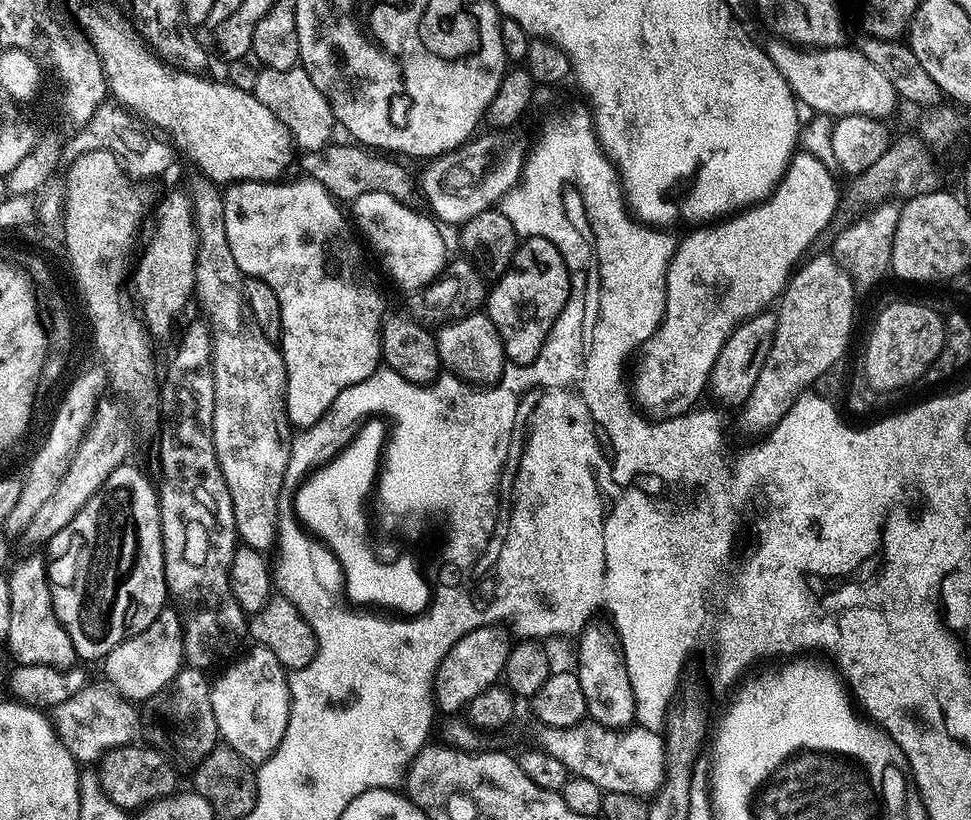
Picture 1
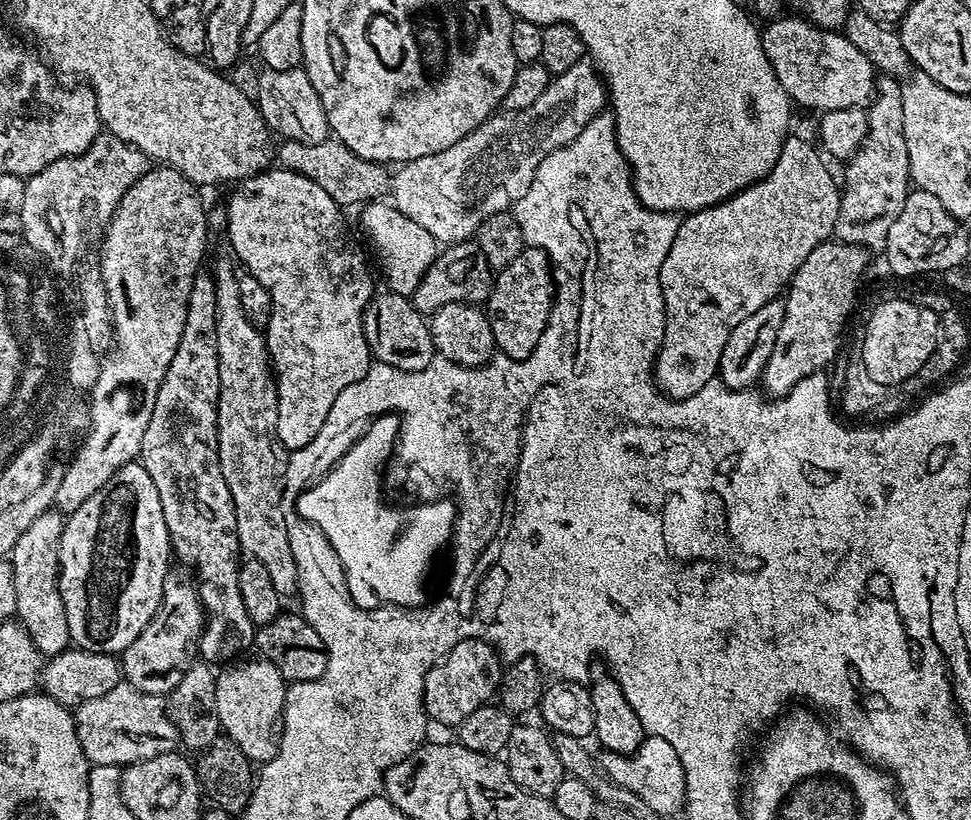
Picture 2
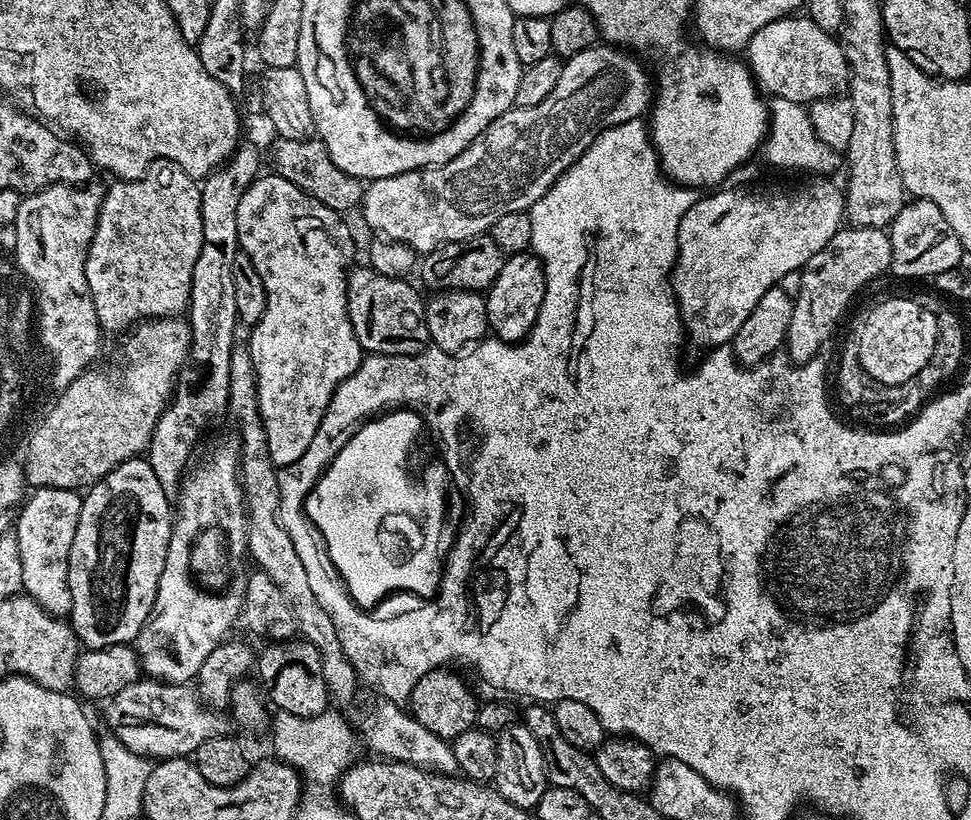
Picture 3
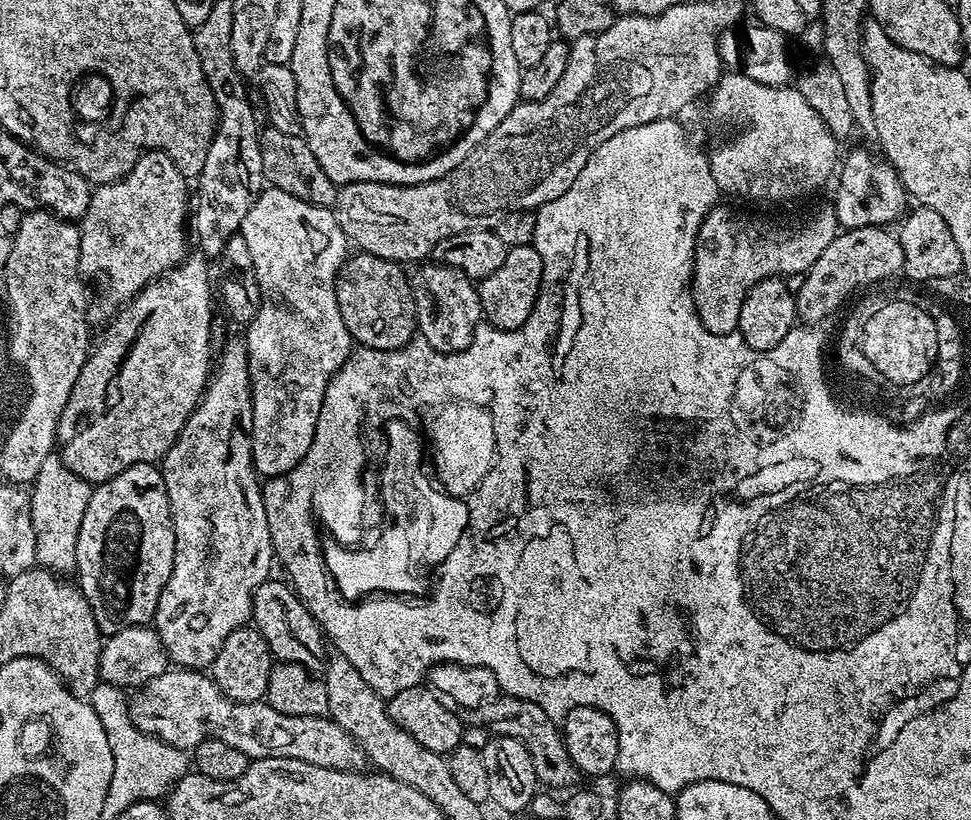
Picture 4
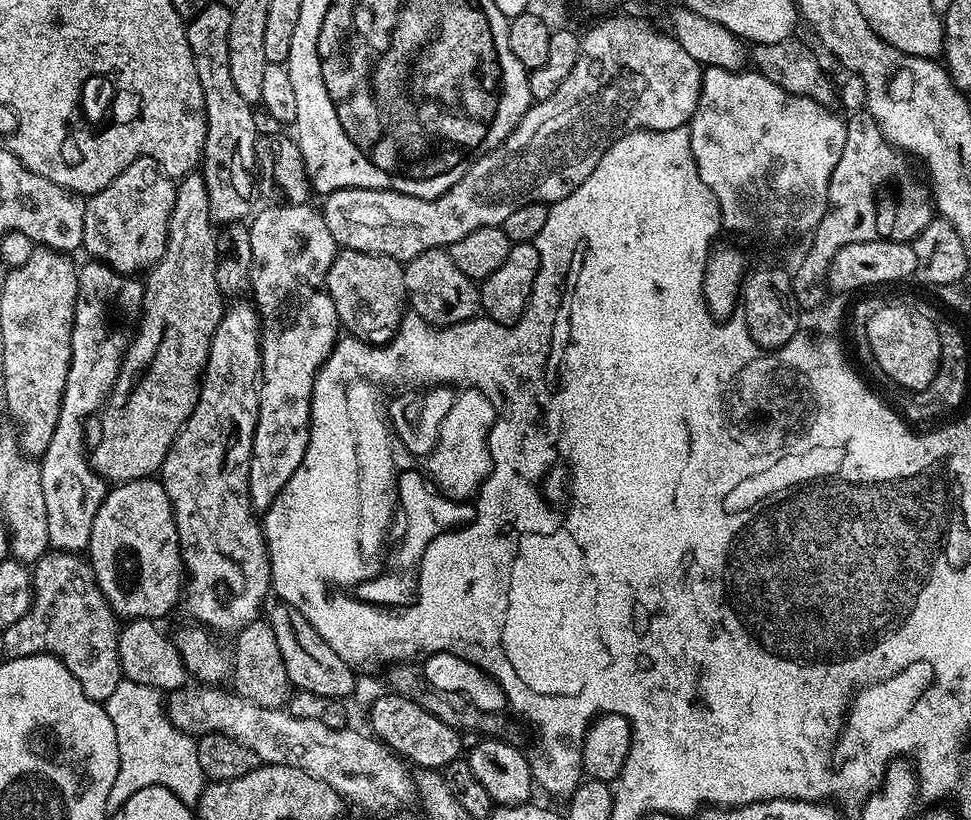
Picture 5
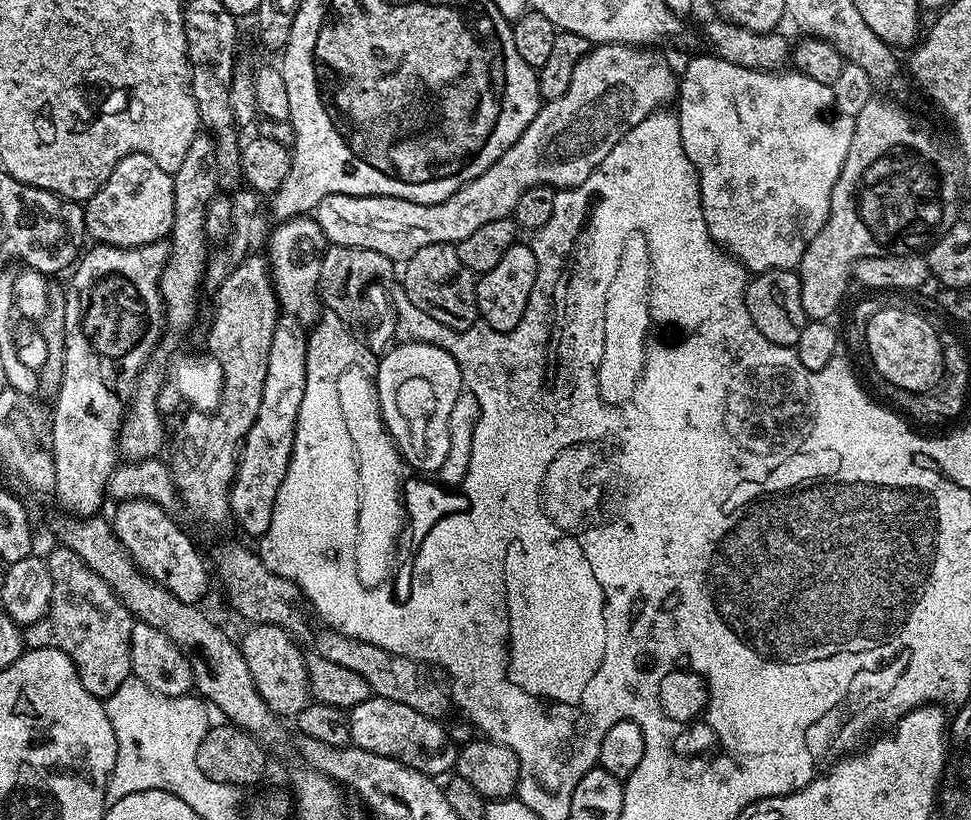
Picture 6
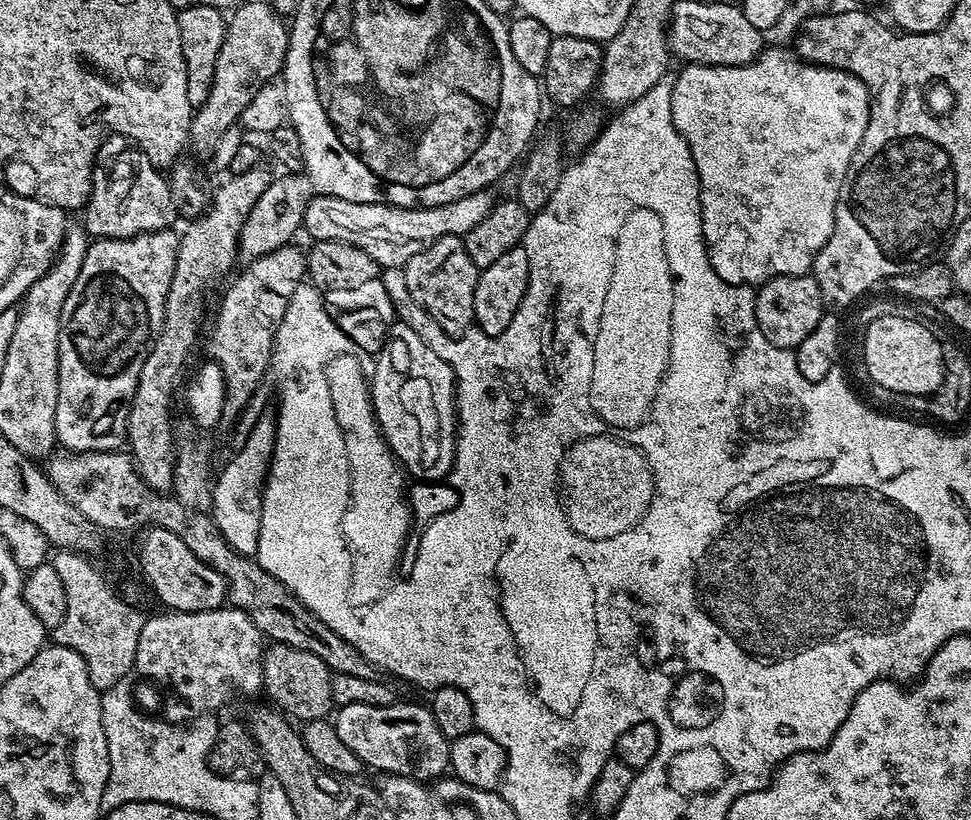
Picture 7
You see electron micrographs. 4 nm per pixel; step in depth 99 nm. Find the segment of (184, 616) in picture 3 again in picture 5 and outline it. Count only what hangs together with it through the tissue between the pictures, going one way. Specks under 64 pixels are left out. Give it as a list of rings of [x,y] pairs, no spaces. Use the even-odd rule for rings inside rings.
[[[232,302],[225,307],[218,330],[214,330],[212,335],[194,410],[184,421],[158,473],[172,503],[180,539],[180,556],[184,560],[186,583],[182,588],[182,608],[184,606],[188,611],[189,621],[216,634],[239,632],[261,615],[269,599],[267,596],[270,596],[264,529],[258,523],[257,513],[248,497],[248,467],[260,409],[260,313],[251,303],[240,303],[244,302]]]

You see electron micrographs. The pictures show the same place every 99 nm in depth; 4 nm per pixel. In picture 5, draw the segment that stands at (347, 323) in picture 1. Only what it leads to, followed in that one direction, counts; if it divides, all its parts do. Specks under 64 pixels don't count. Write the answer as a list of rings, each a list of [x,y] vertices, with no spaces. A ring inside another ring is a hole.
[[[308,204],[264,207],[268,208],[257,211],[246,228],[252,251],[250,296],[260,313],[260,409],[248,467],[248,497],[260,514],[268,511],[306,454],[314,378],[336,345],[336,328],[341,327],[324,287],[338,245],[323,215]]]

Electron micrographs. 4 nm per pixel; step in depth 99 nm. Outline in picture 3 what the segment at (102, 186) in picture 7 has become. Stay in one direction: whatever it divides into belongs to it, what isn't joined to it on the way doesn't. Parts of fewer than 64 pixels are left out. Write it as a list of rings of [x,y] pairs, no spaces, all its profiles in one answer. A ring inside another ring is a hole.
[[[155,160],[154,163],[148,165],[144,169],[144,173],[141,174],[136,180],[122,180],[113,183],[113,188],[110,187],[104,193],[104,201],[100,204],[100,213],[96,219],[96,229],[94,230],[94,238],[88,243],[88,257],[86,258],[86,282],[88,283],[88,293],[90,298],[94,302],[94,310],[98,314],[98,322],[100,323],[101,329],[105,333],[108,332],[120,332],[123,333],[125,330],[131,329],[137,322],[143,322],[153,318],[168,318],[173,314],[180,314],[185,311],[188,299],[190,298],[190,278],[194,274],[194,262],[198,262],[198,254],[202,250],[202,206],[200,205],[200,184],[197,183],[193,177],[186,174],[186,170],[182,170],[182,166],[178,166],[172,160]]]

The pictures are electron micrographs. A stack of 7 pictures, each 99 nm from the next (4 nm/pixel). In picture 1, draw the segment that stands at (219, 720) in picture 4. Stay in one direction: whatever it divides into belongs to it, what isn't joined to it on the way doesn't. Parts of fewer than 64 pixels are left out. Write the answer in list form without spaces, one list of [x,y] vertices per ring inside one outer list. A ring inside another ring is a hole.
[[[103,687],[80,688],[51,713],[50,719],[56,729],[57,738],[64,743],[66,750],[70,750],[70,754],[78,762],[97,761],[109,749],[133,743],[132,735],[136,732],[133,701],[124,699],[111,687]]]

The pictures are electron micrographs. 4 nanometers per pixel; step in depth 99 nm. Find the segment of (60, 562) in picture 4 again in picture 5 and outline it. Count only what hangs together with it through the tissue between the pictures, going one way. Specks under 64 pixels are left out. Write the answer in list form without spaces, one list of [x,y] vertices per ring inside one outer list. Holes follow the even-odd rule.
[[[81,263],[76,273],[78,294],[72,323],[70,370],[66,374],[62,406],[54,426],[54,438],[50,438],[50,446],[46,446],[38,460],[42,499],[46,502],[48,543],[53,549],[74,553],[87,549],[94,514],[109,490],[104,477],[92,468],[86,448],[84,452],[84,423],[88,416],[95,417],[103,409],[112,391],[120,363],[128,352],[130,337],[141,319],[144,302],[144,285],[135,275],[116,272],[108,264],[87,263]]]

